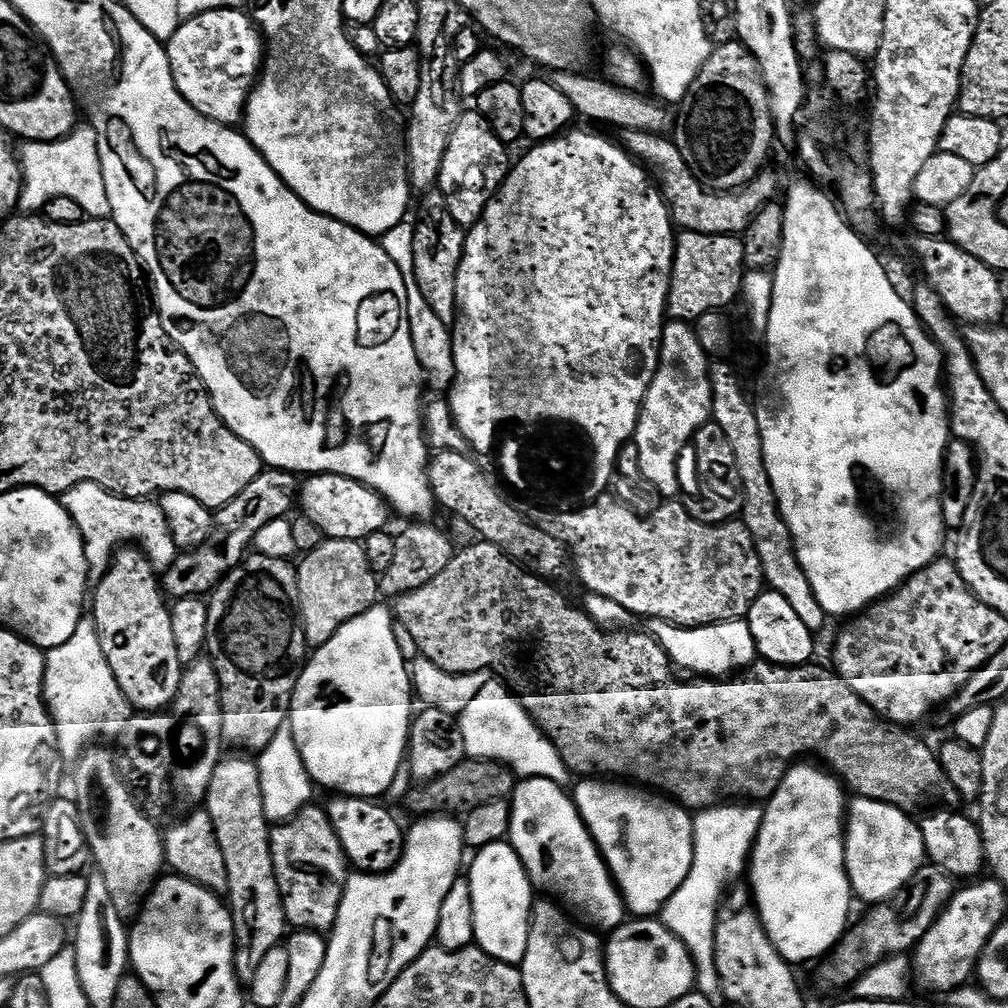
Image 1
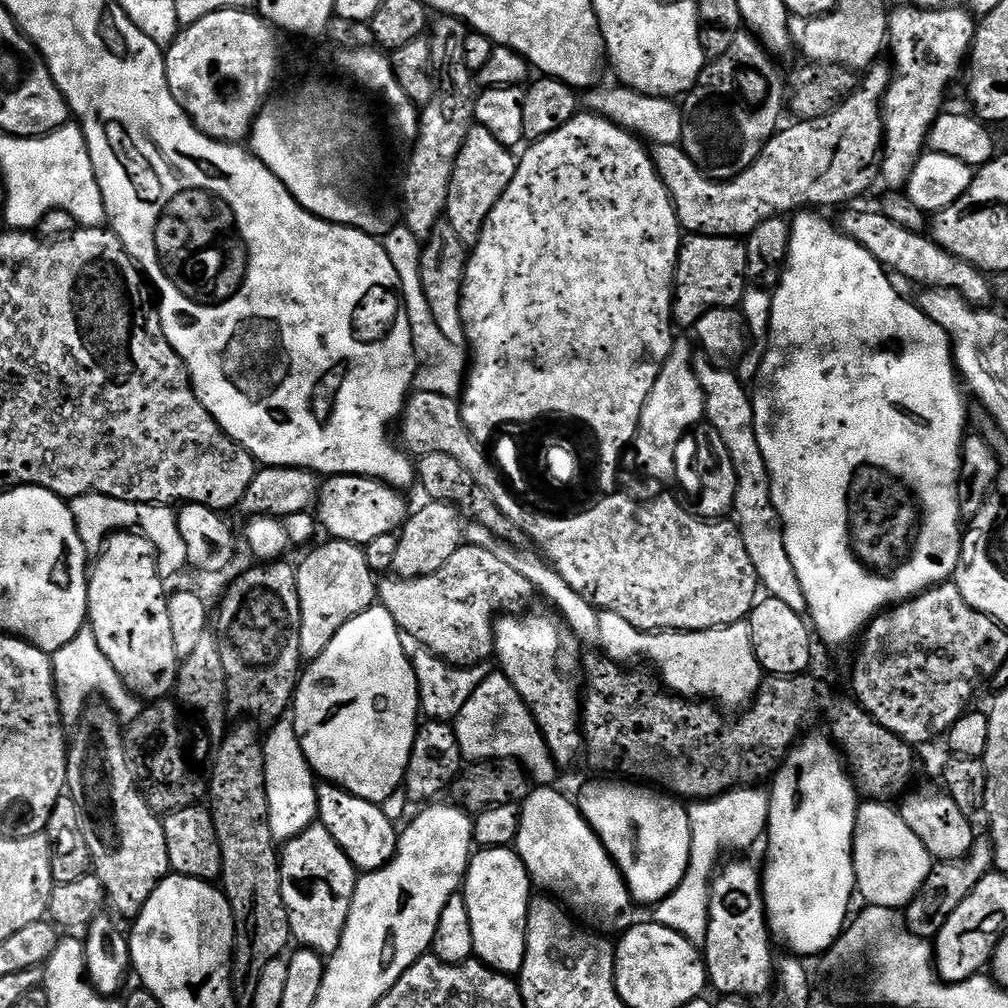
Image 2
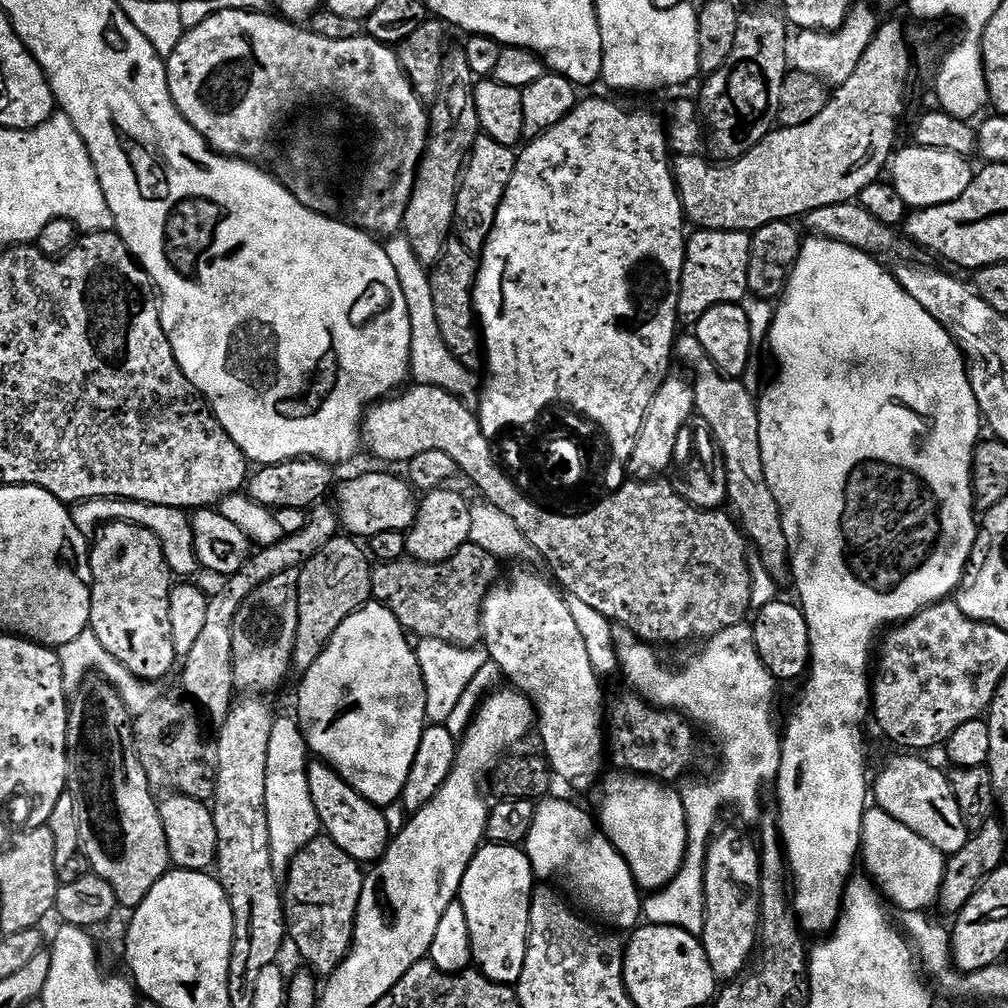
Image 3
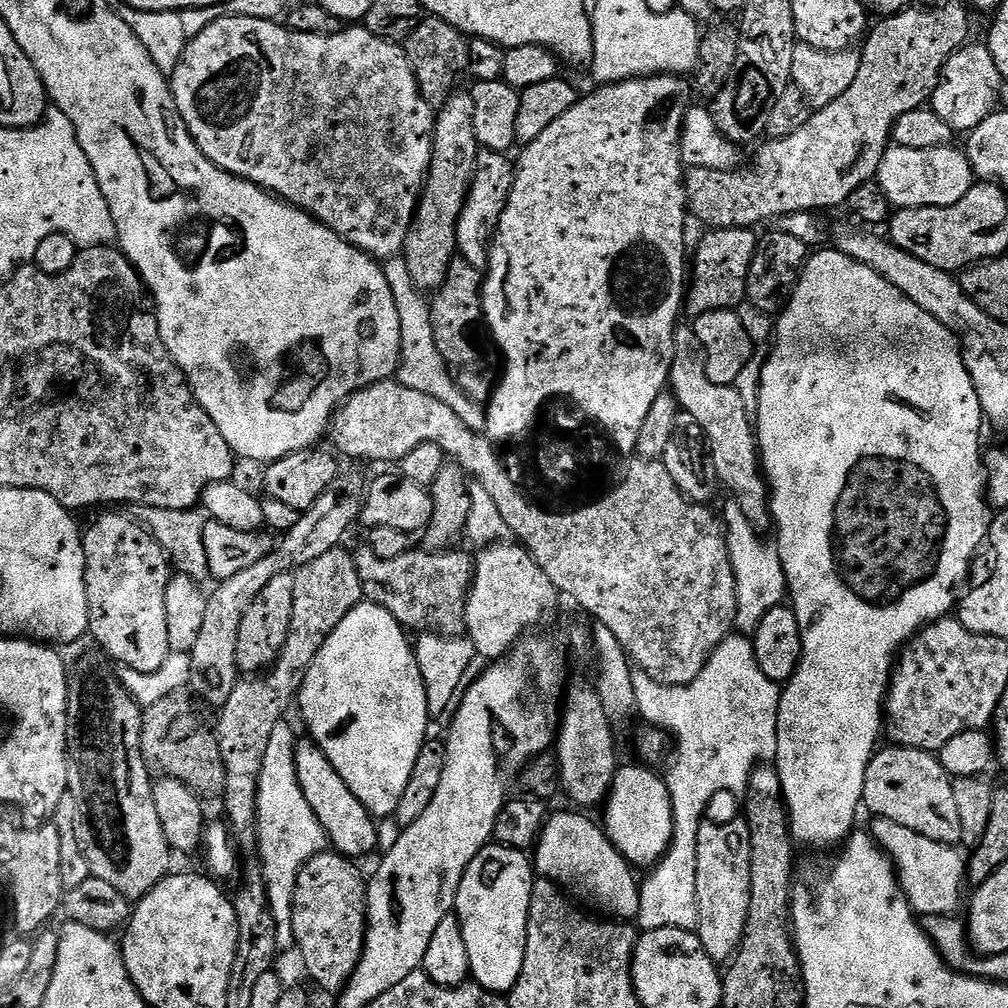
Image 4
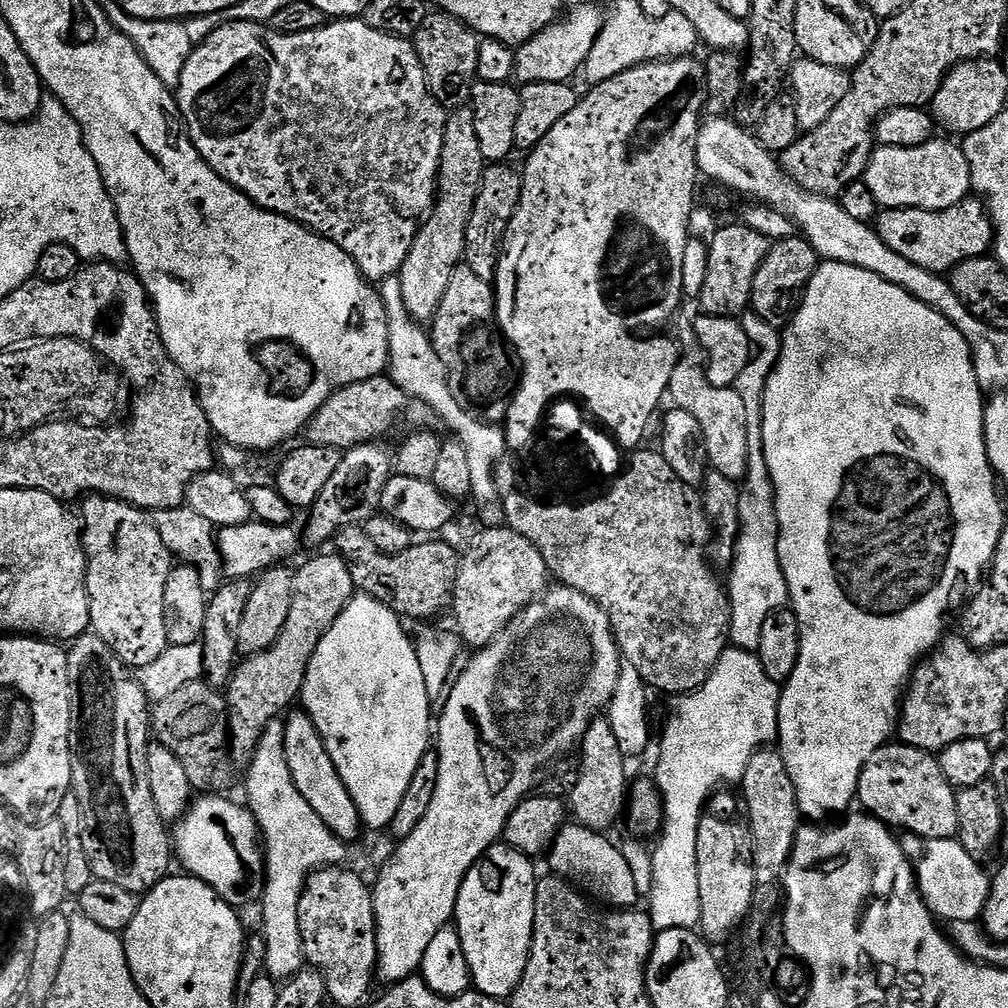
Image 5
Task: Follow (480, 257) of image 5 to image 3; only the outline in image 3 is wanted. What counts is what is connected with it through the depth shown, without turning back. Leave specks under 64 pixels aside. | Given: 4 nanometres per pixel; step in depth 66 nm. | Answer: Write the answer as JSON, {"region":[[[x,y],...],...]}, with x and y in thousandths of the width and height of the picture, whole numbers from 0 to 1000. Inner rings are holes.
{"region":[[[477,133],[470,141],[464,165],[456,177],[450,212],[451,237],[456,238],[458,244],[462,244],[462,248],[469,252],[479,251],[486,236],[490,216],[494,216],[494,204],[502,192],[502,185],[506,185],[506,177],[510,177],[512,172],[512,156],[513,152],[509,148],[490,141],[490,137],[485,135]]]}

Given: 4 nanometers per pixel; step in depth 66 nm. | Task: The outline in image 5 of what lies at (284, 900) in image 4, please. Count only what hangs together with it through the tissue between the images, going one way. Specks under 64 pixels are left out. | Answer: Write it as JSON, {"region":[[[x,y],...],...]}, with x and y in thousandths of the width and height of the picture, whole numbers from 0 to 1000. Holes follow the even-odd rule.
{"region":[[[281,713],[268,716],[268,720],[264,720],[264,724],[260,728],[260,736],[256,740],[249,758],[245,759],[244,766],[246,766],[244,801],[250,805],[250,811],[254,813],[254,818],[258,820],[262,842],[262,887],[260,890],[262,922],[260,922],[260,928],[264,935],[263,961],[265,967],[269,968],[271,972],[285,974],[304,956],[302,932],[296,911],[296,895],[300,891],[302,877],[306,874],[307,869],[317,861],[340,858],[343,837],[326,823],[323,815],[319,815],[319,812],[315,812],[315,808],[312,808],[308,796],[304,796],[304,792],[300,792],[300,788],[296,788],[296,780],[292,780],[288,760],[284,756],[282,747]]]}

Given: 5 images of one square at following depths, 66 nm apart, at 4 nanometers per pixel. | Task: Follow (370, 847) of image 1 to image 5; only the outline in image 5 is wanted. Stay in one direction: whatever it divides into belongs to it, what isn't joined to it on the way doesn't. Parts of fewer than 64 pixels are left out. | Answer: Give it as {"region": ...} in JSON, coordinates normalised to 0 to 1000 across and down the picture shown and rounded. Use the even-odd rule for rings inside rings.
{"region":[[[290,704],[282,714],[282,747],[288,760],[288,768],[292,780],[296,780],[296,788],[308,796],[312,808],[323,815],[323,819],[336,833],[348,835],[359,826],[355,800],[351,800],[351,792],[347,784],[343,784],[343,776],[335,768],[323,740],[319,736],[319,728],[315,728],[315,720],[301,704]]]}

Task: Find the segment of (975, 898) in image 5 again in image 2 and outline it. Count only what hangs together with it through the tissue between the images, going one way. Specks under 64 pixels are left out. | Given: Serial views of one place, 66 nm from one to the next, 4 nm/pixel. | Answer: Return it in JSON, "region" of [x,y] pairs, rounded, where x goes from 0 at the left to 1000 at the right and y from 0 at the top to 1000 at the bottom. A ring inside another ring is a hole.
{"region":[[[857,796],[850,801],[845,850],[847,851],[847,867],[852,892],[857,892],[856,896],[861,899],[879,899],[897,903],[900,902],[901,896],[913,886],[917,876],[921,874],[927,854],[919,843],[915,831],[911,831],[911,827],[907,827],[907,823],[903,823],[903,819],[899,819],[892,805],[885,801],[886,799],[881,796]]]}

